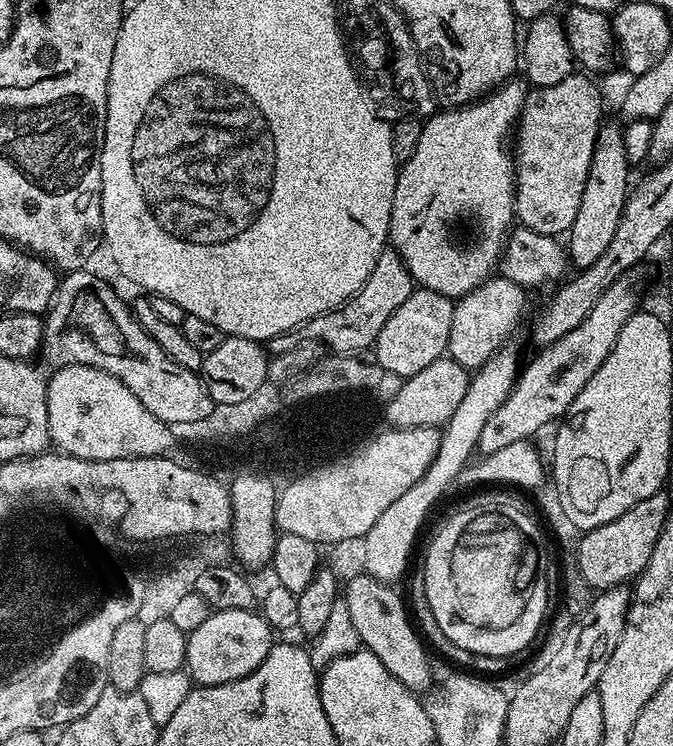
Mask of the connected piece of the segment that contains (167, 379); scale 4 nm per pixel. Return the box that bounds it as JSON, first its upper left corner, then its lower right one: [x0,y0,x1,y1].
[40,270,213,424]

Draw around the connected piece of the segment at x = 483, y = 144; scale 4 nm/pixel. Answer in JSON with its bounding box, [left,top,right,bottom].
[388,79,526,298]

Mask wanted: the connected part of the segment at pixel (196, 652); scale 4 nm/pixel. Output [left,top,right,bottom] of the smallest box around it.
[186,610,274,685]

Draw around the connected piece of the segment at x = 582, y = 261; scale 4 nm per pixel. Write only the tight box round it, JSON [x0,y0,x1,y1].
[566,122,630,269]

